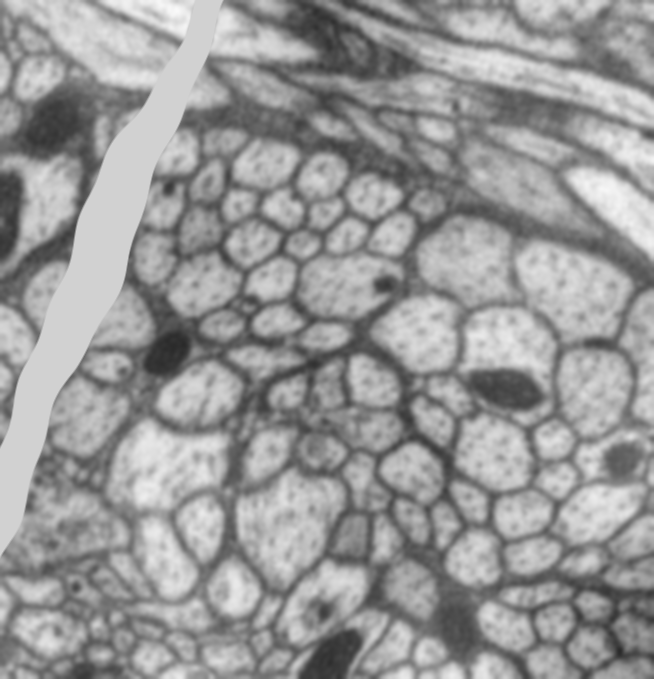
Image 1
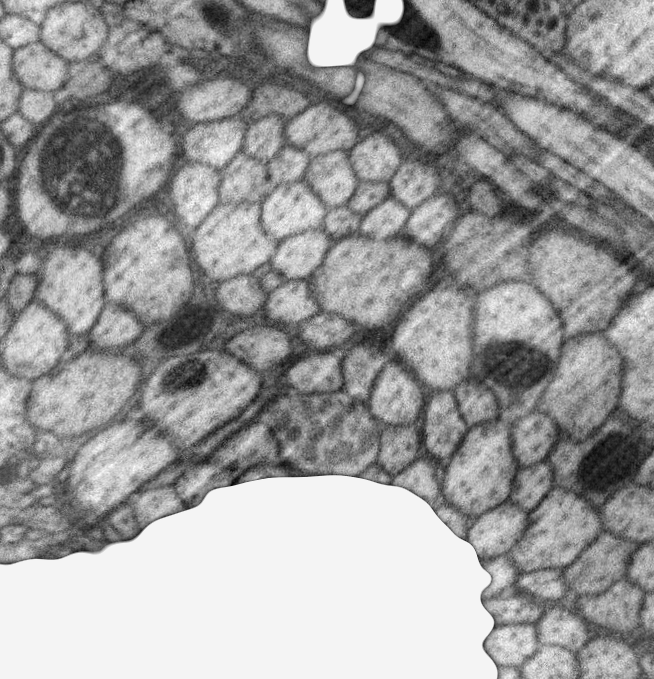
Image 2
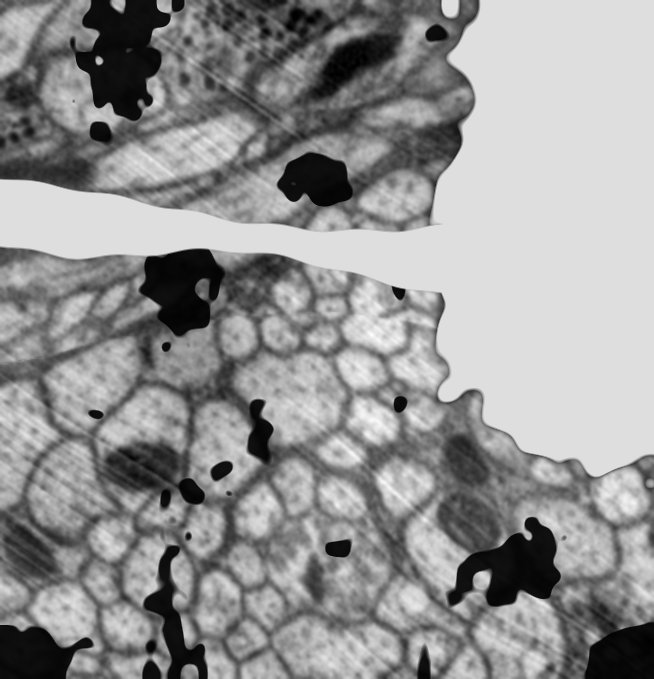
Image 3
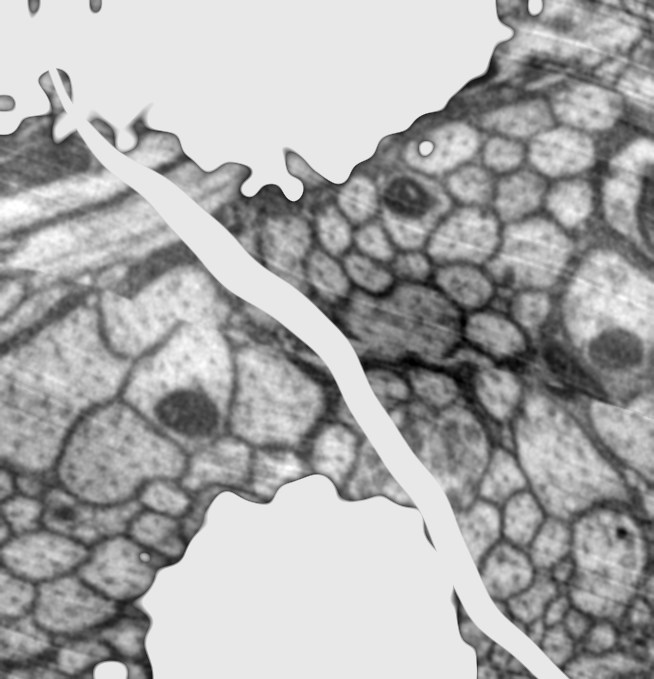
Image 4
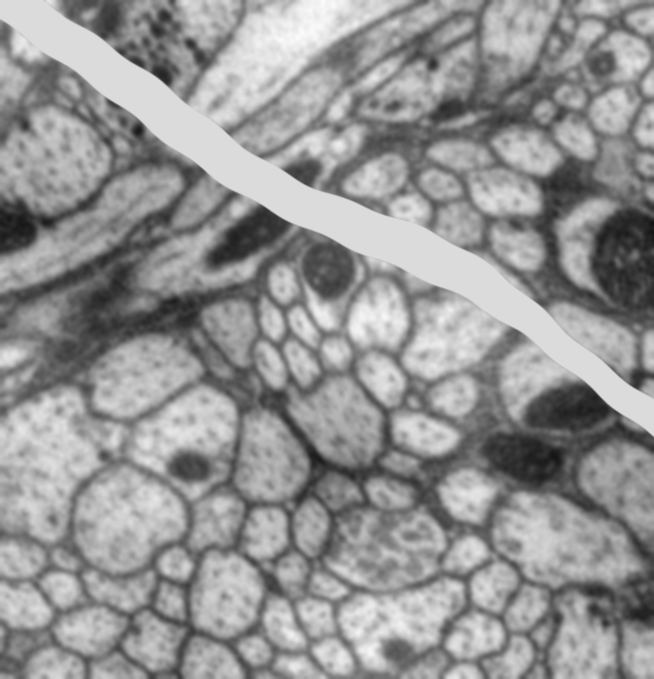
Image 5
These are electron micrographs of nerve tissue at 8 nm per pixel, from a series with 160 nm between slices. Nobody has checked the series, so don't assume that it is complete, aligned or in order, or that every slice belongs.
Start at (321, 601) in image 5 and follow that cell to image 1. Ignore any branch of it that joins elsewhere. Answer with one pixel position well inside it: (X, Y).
(412, 517)

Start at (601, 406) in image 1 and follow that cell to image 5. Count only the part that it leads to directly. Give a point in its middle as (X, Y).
(124, 517)

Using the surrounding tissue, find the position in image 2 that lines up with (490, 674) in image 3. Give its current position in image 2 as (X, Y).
(128, 518)

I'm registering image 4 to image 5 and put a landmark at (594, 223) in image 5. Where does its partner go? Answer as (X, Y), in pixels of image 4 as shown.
(648, 174)

